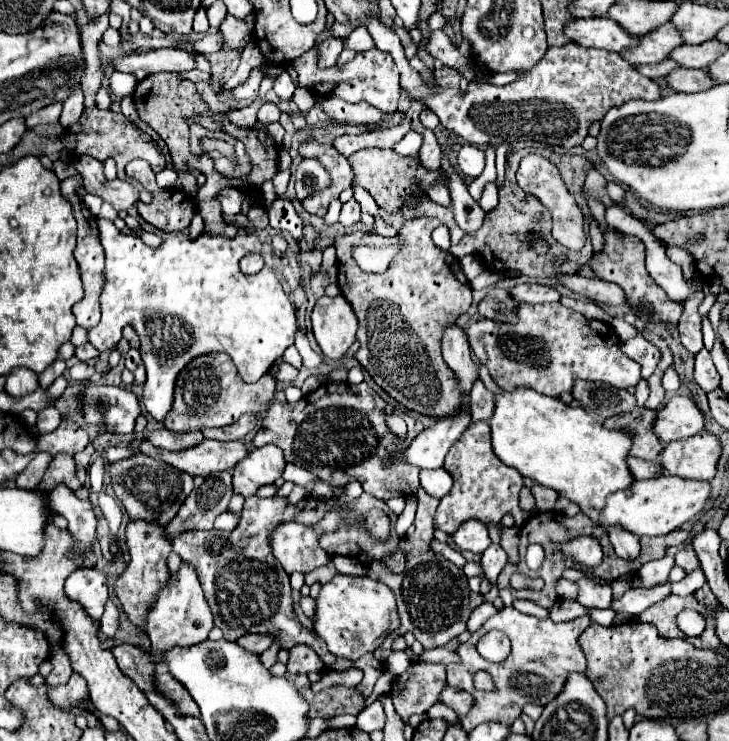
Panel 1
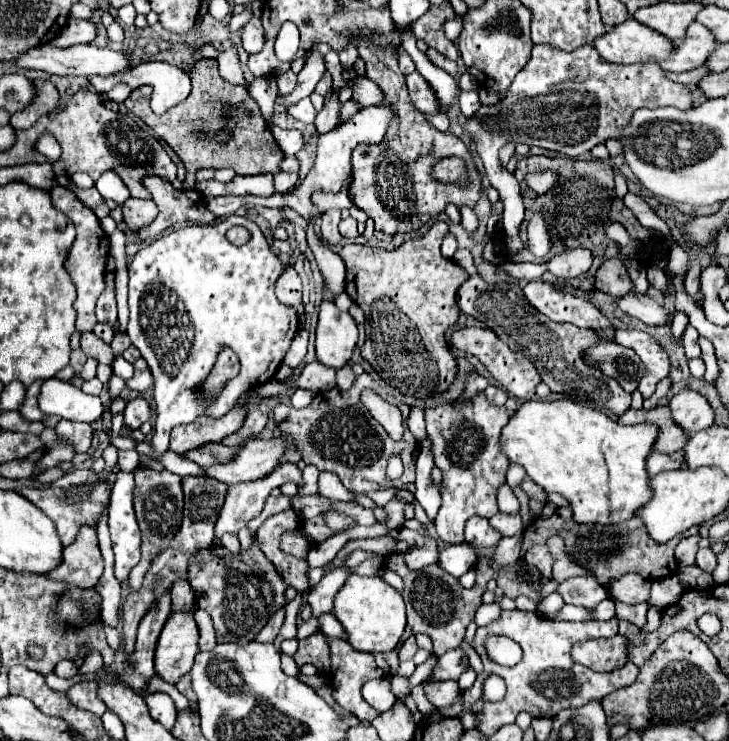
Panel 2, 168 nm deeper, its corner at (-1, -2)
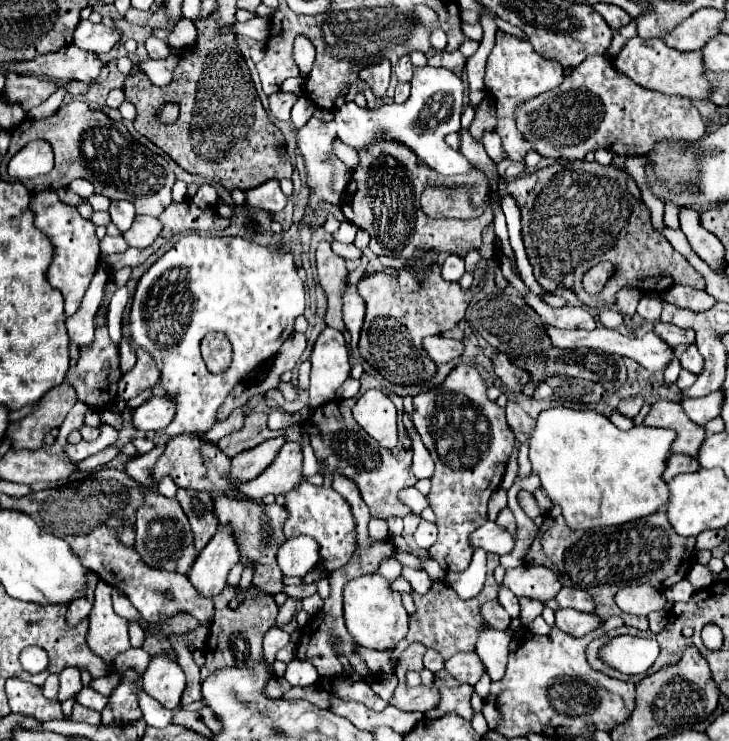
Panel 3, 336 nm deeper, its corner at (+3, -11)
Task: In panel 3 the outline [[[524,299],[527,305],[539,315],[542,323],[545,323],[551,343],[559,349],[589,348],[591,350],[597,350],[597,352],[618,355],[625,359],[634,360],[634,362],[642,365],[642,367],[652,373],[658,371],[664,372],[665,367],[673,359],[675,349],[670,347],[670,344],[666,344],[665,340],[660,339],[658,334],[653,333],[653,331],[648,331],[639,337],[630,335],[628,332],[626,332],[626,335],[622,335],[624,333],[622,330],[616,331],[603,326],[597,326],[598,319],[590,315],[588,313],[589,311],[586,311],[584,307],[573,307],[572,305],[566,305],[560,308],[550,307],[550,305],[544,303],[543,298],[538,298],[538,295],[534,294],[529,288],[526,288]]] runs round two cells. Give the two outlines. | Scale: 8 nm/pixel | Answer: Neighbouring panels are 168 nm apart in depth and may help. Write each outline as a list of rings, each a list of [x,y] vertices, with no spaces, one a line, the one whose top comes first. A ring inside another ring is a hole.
[[[526,288],[524,299],[527,305],[536,311],[545,326],[567,330],[591,330],[597,326],[598,319],[590,315],[584,307],[573,307],[572,305],[560,308],[550,307],[550,305],[544,303],[543,298],[538,298],[538,295],[534,294],[529,288]]]
[[[546,326],[547,334],[550,336],[553,346],[559,349],[575,349],[575,348],[589,348],[591,350],[597,350],[597,352],[609,353],[611,355],[618,355],[625,359],[629,358],[642,365],[647,371],[656,373],[658,371],[665,370],[665,367],[673,359],[675,349],[670,347],[670,344],[666,344],[665,340],[660,339],[658,334],[653,331],[648,331],[643,336],[633,336],[626,332],[626,335],[622,335],[624,331],[616,331],[607,329],[603,326],[596,326],[591,330],[567,330],[558,329],[551,326]]]

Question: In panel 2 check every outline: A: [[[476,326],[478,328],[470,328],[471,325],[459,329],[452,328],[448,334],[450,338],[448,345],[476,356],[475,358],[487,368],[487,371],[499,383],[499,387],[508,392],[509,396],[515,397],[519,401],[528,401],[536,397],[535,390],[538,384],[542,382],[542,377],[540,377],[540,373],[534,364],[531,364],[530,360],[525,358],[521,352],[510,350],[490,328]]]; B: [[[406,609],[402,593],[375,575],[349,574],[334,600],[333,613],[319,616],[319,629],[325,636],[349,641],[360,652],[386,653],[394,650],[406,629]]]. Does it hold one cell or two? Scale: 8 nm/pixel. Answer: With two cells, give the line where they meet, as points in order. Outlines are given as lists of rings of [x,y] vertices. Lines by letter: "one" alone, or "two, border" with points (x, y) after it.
A: one
B: two, border (333, 613), (345, 630), (348, 640)

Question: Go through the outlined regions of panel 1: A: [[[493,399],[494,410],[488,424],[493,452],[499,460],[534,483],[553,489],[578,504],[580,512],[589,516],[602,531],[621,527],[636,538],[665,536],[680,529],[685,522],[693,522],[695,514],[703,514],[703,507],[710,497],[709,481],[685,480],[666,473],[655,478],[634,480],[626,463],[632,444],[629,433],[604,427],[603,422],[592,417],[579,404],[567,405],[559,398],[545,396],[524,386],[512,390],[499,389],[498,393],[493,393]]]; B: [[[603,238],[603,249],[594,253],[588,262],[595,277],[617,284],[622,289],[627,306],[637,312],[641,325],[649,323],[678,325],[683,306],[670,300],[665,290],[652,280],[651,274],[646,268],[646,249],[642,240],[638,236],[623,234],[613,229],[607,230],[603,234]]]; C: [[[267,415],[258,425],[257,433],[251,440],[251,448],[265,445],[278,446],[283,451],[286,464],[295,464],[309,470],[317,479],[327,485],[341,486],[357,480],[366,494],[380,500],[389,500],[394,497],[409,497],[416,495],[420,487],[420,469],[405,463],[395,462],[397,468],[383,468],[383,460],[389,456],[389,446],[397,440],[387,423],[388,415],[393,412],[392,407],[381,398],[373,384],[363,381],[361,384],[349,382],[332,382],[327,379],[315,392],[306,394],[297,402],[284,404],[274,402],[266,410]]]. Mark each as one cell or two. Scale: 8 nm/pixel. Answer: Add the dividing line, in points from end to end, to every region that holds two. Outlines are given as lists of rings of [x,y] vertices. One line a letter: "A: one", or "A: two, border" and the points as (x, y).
A: two, border (634, 480), (626, 488), (613, 491), (605, 498), (604, 505), (597, 514), (599, 524)
B: one
C: one

